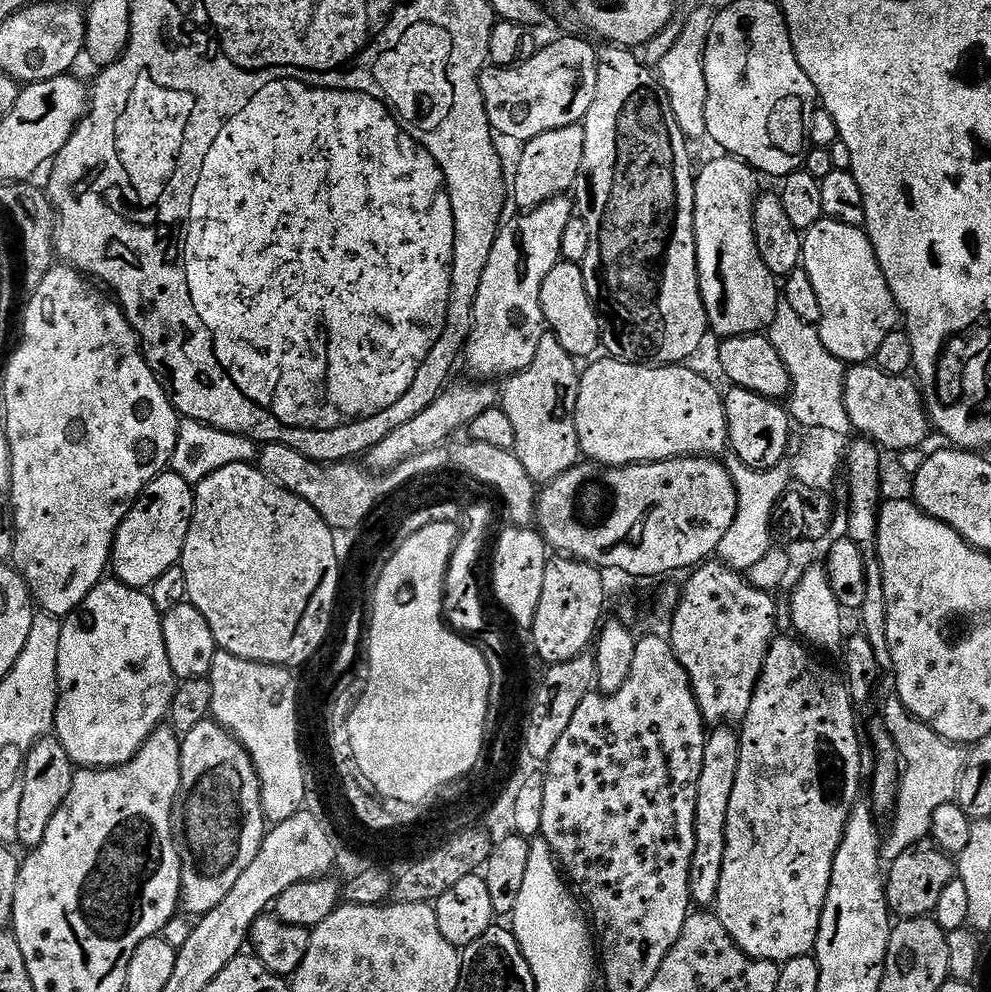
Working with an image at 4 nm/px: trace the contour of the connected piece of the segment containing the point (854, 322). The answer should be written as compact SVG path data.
M821 218L803 233L802 272L808 275L808 284L812 287L817 302L820 303L818 327L822 346L826 346L826 350L830 350L834 358L843 360L848 366L871 361L876 355L878 346L882 346L886 334L897 331L898 309L867 231L864 228L850 226L846 222Z

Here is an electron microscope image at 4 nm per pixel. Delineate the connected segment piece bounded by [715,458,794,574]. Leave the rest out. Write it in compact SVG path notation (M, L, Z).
M735 458L729 459L729 461L727 461L726 467L732 475L732 481L736 487L738 510L734 514L734 522L730 522L730 530L726 530L726 535L717 546L715 555L718 557L719 563L724 564L727 568L747 574L755 563L774 547L772 528L774 529L776 503L788 491L794 477L792 465L788 462L766 470L758 470L746 466Z

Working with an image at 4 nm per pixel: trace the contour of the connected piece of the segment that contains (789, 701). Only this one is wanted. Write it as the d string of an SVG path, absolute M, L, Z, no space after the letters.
M777 635L766 654L762 674L756 683L750 710L745 714L739 729L740 757L738 758L738 778L734 778L734 790L730 793L730 810L726 810L726 854L722 858L722 882L718 882L718 894L714 914L726 926L730 938L753 960L771 960L779 966L790 958L807 956L815 949L822 910L826 894L830 890L830 870L834 870L834 854L842 842L846 822L852 813L852 805L860 794L860 736L856 733L856 712L847 683L836 676L824 664L819 664L813 653L799 639L791 635Z

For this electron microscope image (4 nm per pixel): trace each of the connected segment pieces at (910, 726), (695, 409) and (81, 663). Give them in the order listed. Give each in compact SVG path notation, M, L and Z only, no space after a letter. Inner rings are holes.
M889 696L884 704L882 723L894 738L902 765L900 793L896 799L896 808L890 813L892 829L888 836L886 832L882 840L883 859L891 862L898 858L898 854L906 854L906 850L923 845L931 837L934 810L938 810L938 806L953 803L956 799L966 752L961 745L952 744L939 736L933 728L928 728L921 720L911 716L899 696Z
M596 358L587 369L583 369L576 403L576 429L580 439L581 453L589 461L603 464L610 468L621 468L627 464L653 464L656 460L679 460L682 456L707 456L709 458L723 457L723 452L728 448L728 423L724 409L724 397L721 389L716 389L704 376L699 376L692 366L653 366L651 364L630 364L627 360L615 358Z
M105 578L86 594L86 598L70 615L62 620L62 642L58 642L58 682L56 683L56 722L54 734L62 742L73 765L80 768L116 768L130 762L138 750L150 738L150 734L165 723L170 702L177 686L176 675L170 670L170 658L166 658L166 638L162 638L162 614L154 606L151 595L139 588L128 588L115 578Z

